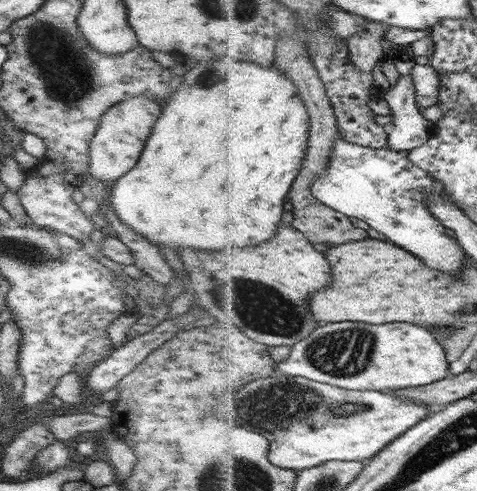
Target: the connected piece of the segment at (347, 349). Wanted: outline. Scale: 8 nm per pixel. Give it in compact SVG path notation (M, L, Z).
M334 322L322 324L310 338L299 342L293 347L292 357L278 364L275 378L281 374L293 377L316 379L318 382L328 382L329 385L341 386L342 389L381 390L394 392L403 388L416 388L440 382L453 375L453 370L444 346L432 330L410 322L392 322L388 324L372 324L368 322Z

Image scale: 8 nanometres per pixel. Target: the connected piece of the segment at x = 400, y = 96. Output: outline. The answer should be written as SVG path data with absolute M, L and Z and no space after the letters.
M405 49L400 53L400 57L396 60L396 66L400 72L401 78L397 85L393 87L387 95L384 97L390 105L393 112L393 123L388 126L388 132L390 137L390 149L394 151L412 151L416 148L422 147L427 144L428 140L432 138L435 124L432 120L428 120L417 103L417 91L416 83L414 83L414 77L412 77L412 71L416 68L418 62L416 62L416 56L412 51Z

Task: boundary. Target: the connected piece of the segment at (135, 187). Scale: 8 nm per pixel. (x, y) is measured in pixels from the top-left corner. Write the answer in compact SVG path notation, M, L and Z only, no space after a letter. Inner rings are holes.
M207 60L196 64L184 78L182 74L182 84L174 94L170 94L165 100L166 107L161 109L158 121L154 123L152 134L146 138L144 151L139 161L124 176L120 177L109 196L111 207L115 211L116 217L120 219L128 230L135 232L142 238L147 238L150 243L166 248L192 248L192 250L220 250L220 248L246 248L246 246L258 246L264 242L270 242L276 234L278 228L284 226L284 206L289 200L291 190L296 179L303 169L308 148L310 148L312 117L306 107L306 102L300 97L300 89L296 83L282 72L277 64L275 66L262 66L252 64L244 60Z

